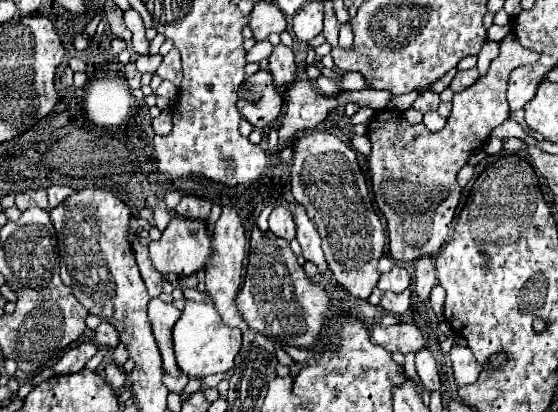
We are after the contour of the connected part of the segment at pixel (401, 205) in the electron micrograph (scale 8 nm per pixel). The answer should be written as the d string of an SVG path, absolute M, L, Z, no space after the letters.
M507 34L501 40L501 52L491 62L487 76L481 76L473 88L455 94L451 116L439 132L429 132L425 124L409 124L403 114L393 108L375 112L367 128L371 140L367 168L375 202L387 222L389 256L393 260L415 262L423 256L435 256L443 248L461 198L457 172L475 150L483 148L491 130L509 118L509 104L505 98L509 74L537 58L537 52L523 48L513 34Z

